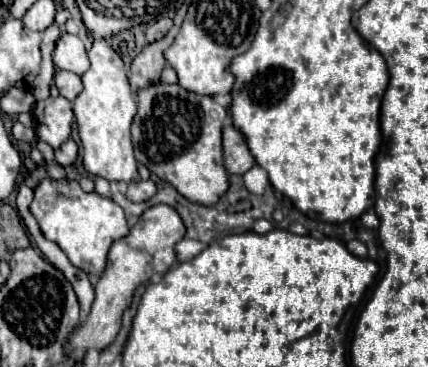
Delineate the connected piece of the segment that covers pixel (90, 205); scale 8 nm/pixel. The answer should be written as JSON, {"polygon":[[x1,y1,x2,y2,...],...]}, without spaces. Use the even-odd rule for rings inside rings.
{"polygon":[[43,179,33,193,29,211,37,219,43,237,57,243,75,267,85,273,101,275,111,243,129,233,123,209,113,199,101,197,95,191,85,193,77,181,69,179]]}

